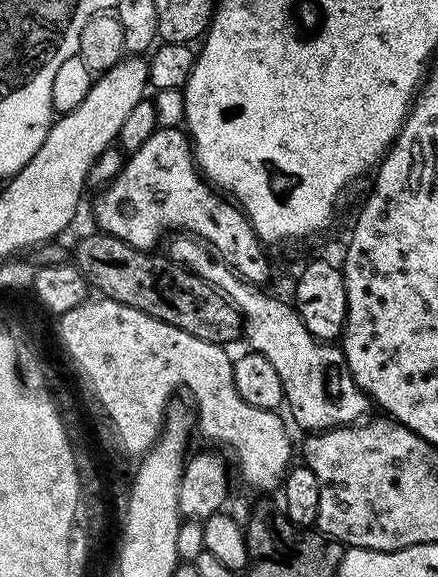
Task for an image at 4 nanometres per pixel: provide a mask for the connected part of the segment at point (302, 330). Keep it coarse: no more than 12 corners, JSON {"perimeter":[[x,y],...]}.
{"perimeter":[[178,235],[168,259],[240,310],[284,403],[310,433],[356,424],[371,401],[336,343]]}

